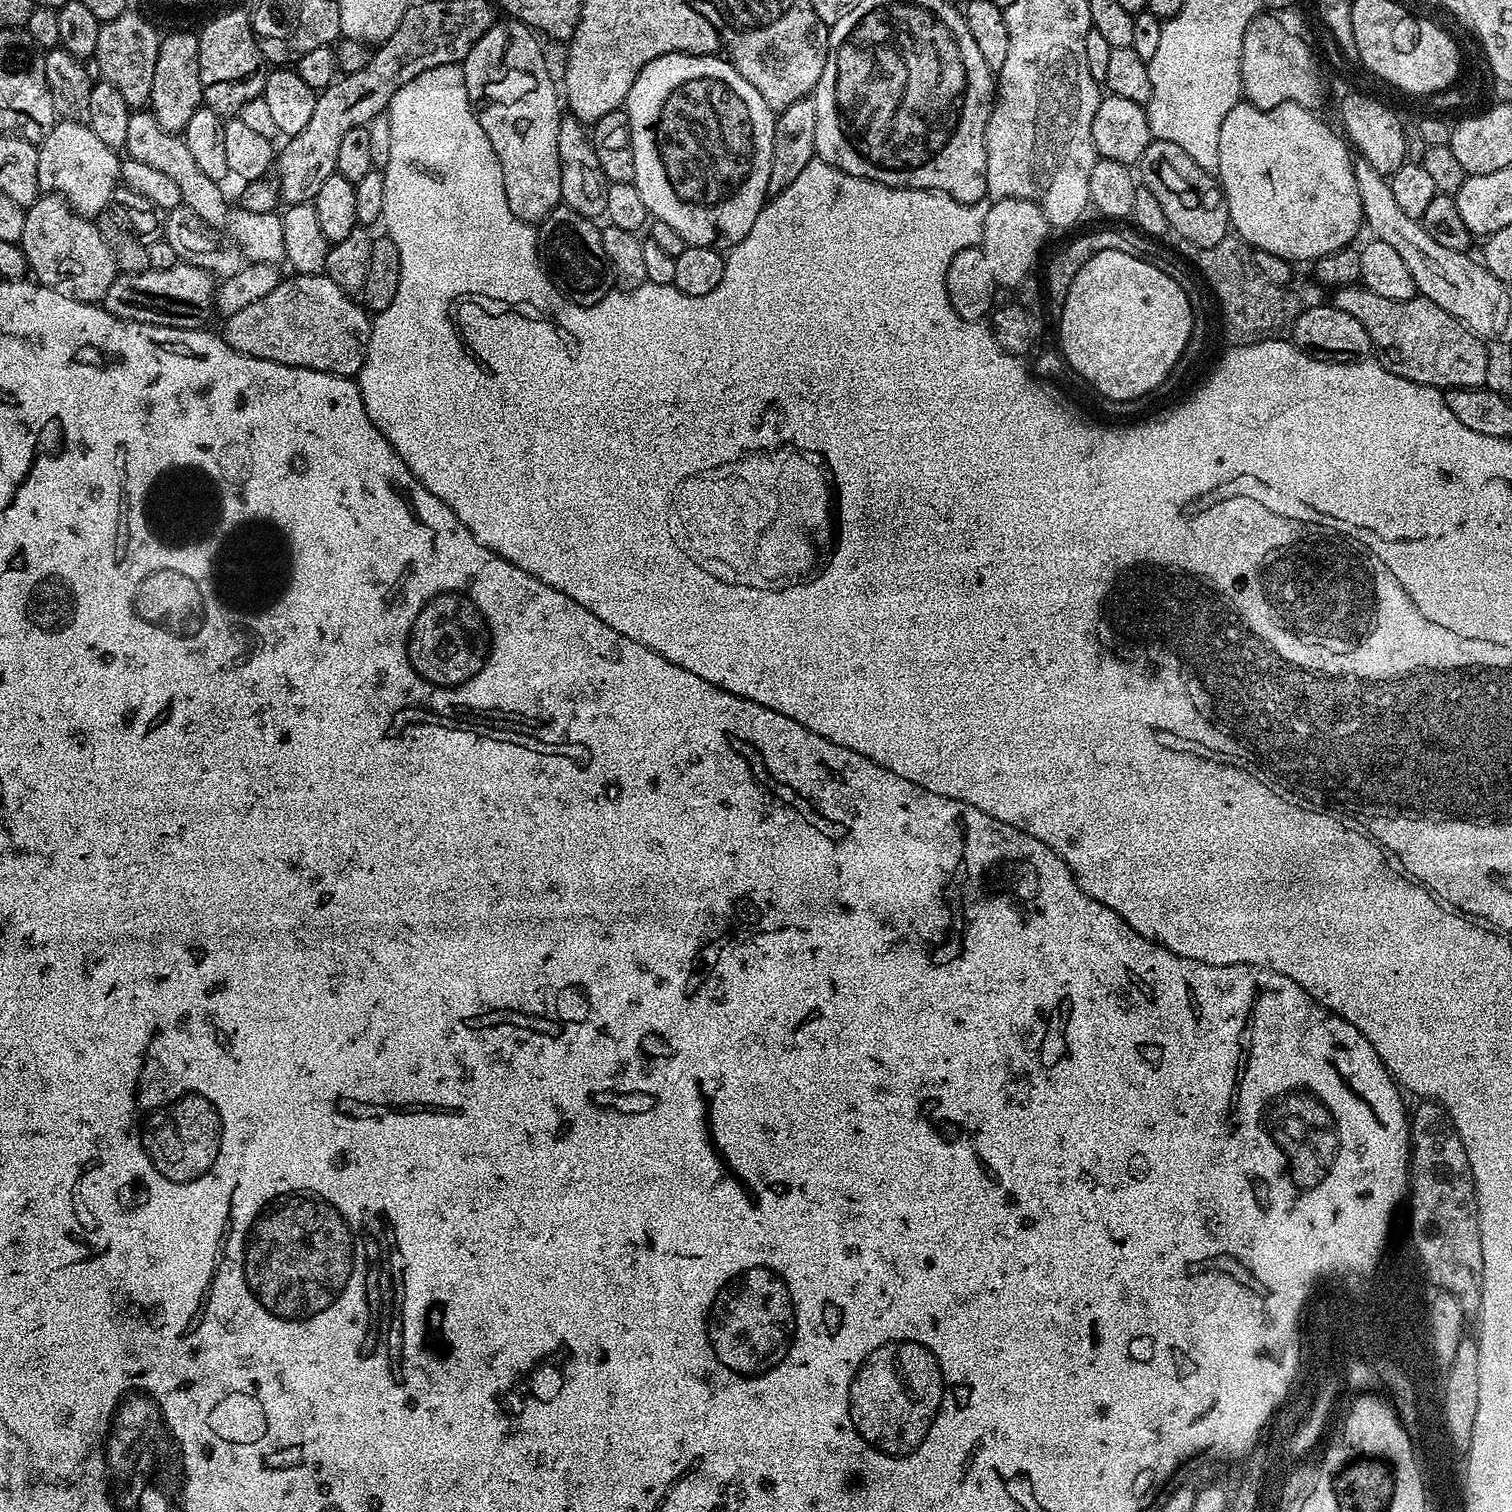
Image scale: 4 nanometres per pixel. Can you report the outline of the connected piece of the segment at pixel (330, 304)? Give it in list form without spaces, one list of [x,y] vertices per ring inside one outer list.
[[[292,274],[281,279],[280,284],[266,298],[254,302],[251,306],[245,306],[238,310],[238,314],[227,317],[223,321],[222,335],[231,348],[238,350],[247,356],[262,358],[270,362],[278,362],[286,366],[298,366],[309,368],[319,372],[329,372],[335,376],[349,378],[359,377],[360,367],[364,361],[364,355],[368,349],[368,339],[372,329],[373,317],[363,303],[356,304],[349,293],[338,286],[327,274],[318,276],[302,276]]]

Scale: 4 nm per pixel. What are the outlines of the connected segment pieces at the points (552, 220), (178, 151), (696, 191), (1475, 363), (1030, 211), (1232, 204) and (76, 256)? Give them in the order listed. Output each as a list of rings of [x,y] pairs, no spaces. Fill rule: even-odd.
[[[558,206],[536,228],[536,246],[548,277],[567,300],[582,306],[597,304],[614,288],[606,250],[602,247],[602,231],[596,224],[595,219]]]
[[[148,110],[133,111],[132,117],[127,123],[126,142],[123,151],[129,157],[138,162],[146,162],[149,166],[154,166],[166,178],[171,178],[178,185],[178,190],[182,190],[180,199],[183,207],[194,210],[202,222],[206,222],[211,228],[220,230],[228,223],[230,203],[224,197],[221,185],[214,178],[206,178],[206,173],[198,167],[196,159],[190,154],[186,146],[183,135],[175,132],[167,132],[157,121],[156,117]]]
[[[671,52],[642,66],[638,78],[634,78],[634,86],[630,86],[626,111],[630,118],[630,134],[634,146],[634,183],[638,194],[642,194],[642,202],[646,202],[649,217],[652,220],[666,222],[666,226],[671,226],[690,248],[702,246],[727,250],[742,242],[742,238],[750,234],[754,218],[758,218],[770,196],[770,158],[774,154],[774,126],[777,113],[773,112],[770,106],[766,106],[766,98],[762,98],[762,94],[758,94],[758,90],[754,90],[754,86],[750,86],[750,82],[742,78],[742,74],[738,74],[736,65],[727,58],[721,58],[719,55],[691,56],[685,52]]]
[[[1351,284],[1335,289],[1330,302],[1338,310],[1346,310],[1370,334],[1372,347],[1385,368],[1396,376],[1406,378],[1415,384],[1428,384],[1431,388],[1478,388],[1485,383],[1489,345],[1458,322],[1442,306],[1434,306],[1425,296],[1419,294],[1408,300],[1382,298],[1363,284]]]
[[[1006,198],[995,201],[989,207],[984,219],[982,247],[997,285],[1005,284],[1016,288],[1030,275],[1040,251],[1044,248],[1044,243],[1048,240],[1048,232],[1050,233],[1049,222],[1044,217],[1044,212],[1034,202]]]
[[[1241,102],[1226,114],[1222,134],[1218,134],[1218,183],[1224,190],[1228,218],[1235,235],[1255,251],[1278,254],[1289,262],[1315,262],[1326,254],[1349,247],[1364,224],[1353,153],[1345,137],[1323,124],[1316,115],[1313,109],[1297,104],[1256,108]]]
[[[41,195],[26,209],[26,226],[22,230],[20,249],[28,263],[28,272],[37,284],[45,284],[66,298],[94,304],[103,301],[110,282],[118,274],[114,254],[106,246],[99,227],[89,217],[80,216],[64,201],[63,196]]]

